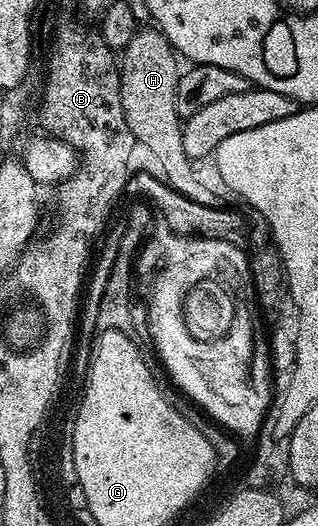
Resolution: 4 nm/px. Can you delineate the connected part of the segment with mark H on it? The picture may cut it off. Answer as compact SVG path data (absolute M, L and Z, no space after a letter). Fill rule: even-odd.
M156 27L149 28L139 28L138 33L132 35L132 43L128 43L128 47L121 50L120 53L120 72L122 74L120 95L124 107L124 119L128 119L128 127L132 127L135 142L148 147L160 161L161 176L184 196L197 198L199 192L193 179L192 158L184 151L182 139L184 121L176 111L176 91L178 90L178 78L180 76L178 61L180 62L180 57L179 54L175 53L174 48L168 43L168 39L163 33Z

